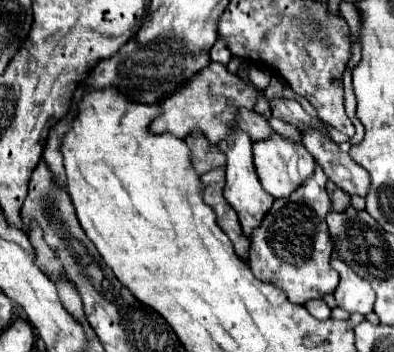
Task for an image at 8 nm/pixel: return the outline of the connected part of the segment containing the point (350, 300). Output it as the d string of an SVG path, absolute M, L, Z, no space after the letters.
M332 243L332 255L330 255L330 265L340 273L340 285L334 291L338 307L346 309L348 313L360 313L368 315L374 307L374 293L368 281L364 281L360 275L356 275L338 255L336 245Z

